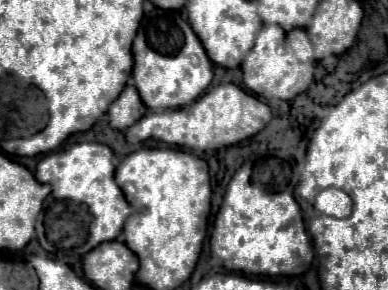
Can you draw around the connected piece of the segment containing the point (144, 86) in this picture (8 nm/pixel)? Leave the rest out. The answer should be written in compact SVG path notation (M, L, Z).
M149 6L149 10L145 12L145 16L141 20L137 38L133 42L133 56L135 56L135 68L133 68L135 86L141 92L141 100L145 100L145 106L153 112L191 104L195 98L199 98L199 94L213 80L213 62L209 60L201 40L193 32L187 16L179 10L159 10L159 8Z

